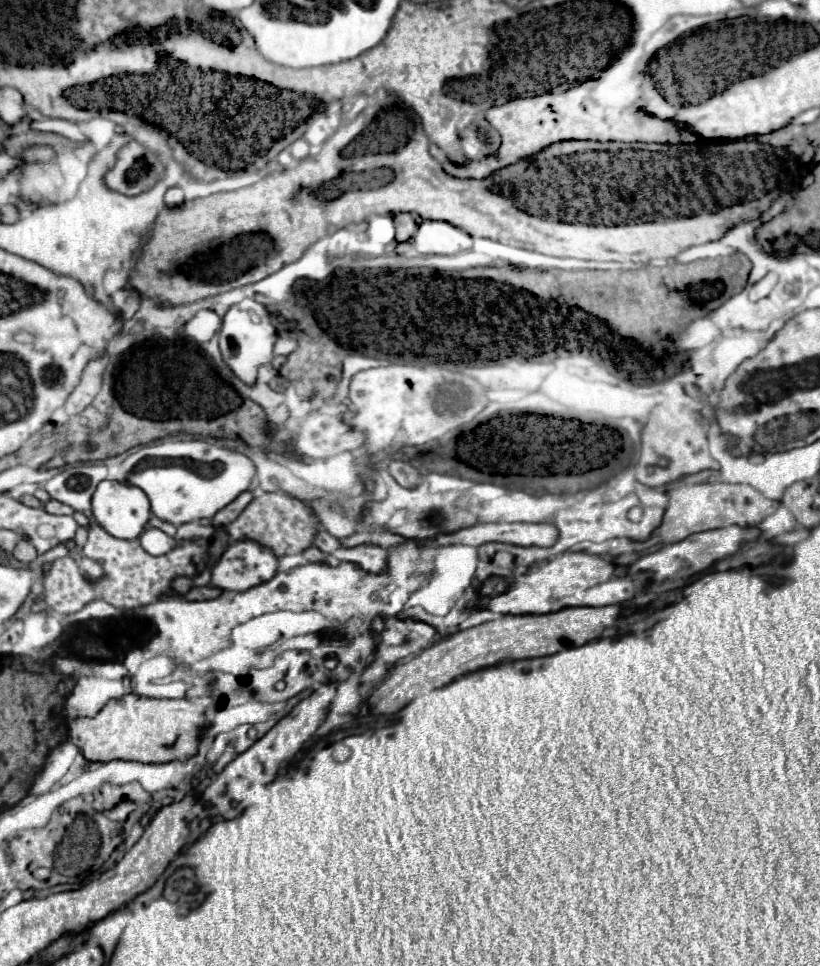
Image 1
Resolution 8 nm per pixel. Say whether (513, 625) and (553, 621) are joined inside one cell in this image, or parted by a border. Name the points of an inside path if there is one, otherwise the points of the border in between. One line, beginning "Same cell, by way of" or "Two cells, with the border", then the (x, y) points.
Same cell, by way of (518, 622)

